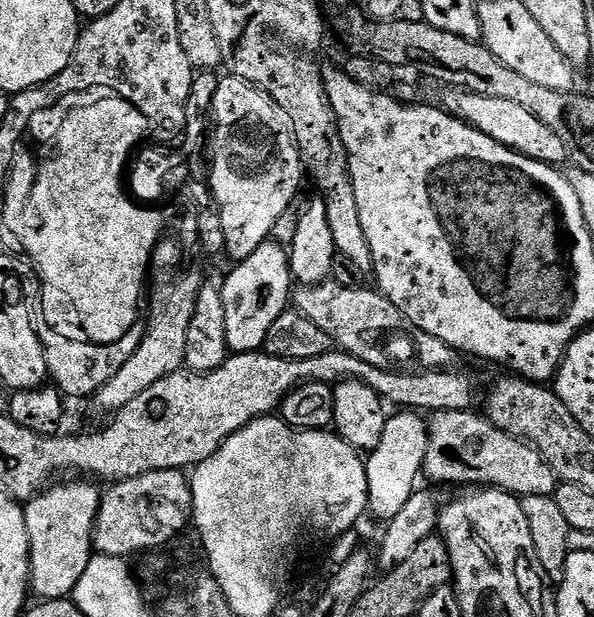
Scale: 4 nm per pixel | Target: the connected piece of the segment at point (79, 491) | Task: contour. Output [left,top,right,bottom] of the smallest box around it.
[24,479,102,601]

